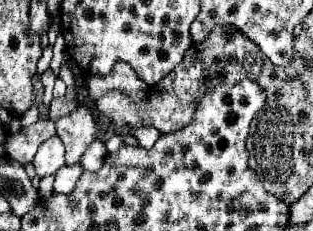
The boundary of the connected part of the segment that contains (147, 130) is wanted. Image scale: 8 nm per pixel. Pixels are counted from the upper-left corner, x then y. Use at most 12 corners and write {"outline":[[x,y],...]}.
{"outline":[[131,127],[143,147],[151,147],[159,137],[153,127]]}

